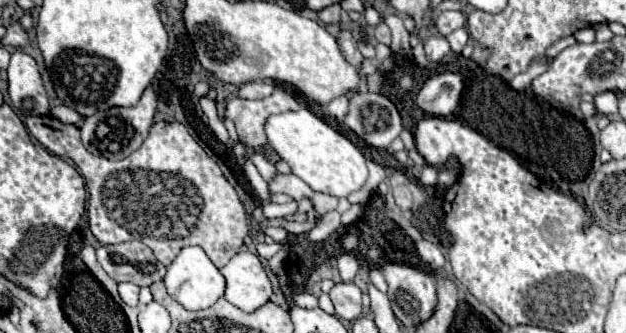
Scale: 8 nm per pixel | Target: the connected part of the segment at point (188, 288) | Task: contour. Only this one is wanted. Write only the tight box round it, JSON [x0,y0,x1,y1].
[163,245,225,311]

